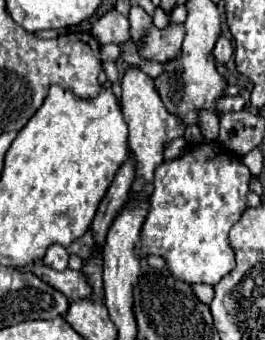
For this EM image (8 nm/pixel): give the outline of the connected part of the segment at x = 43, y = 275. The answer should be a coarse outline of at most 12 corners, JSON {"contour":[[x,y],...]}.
{"contour":[[28,265],[44,283],[70,301],[94,295],[82,271]]}

